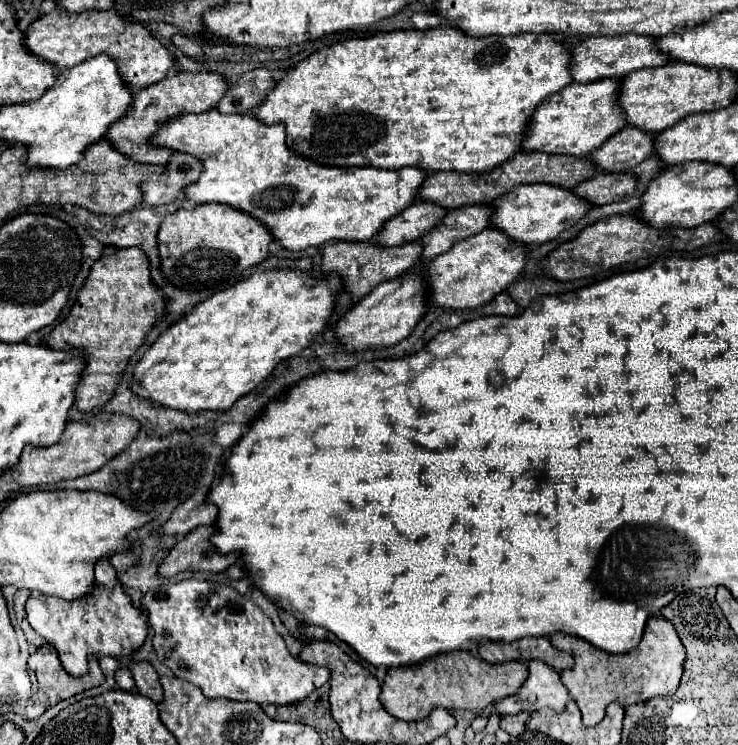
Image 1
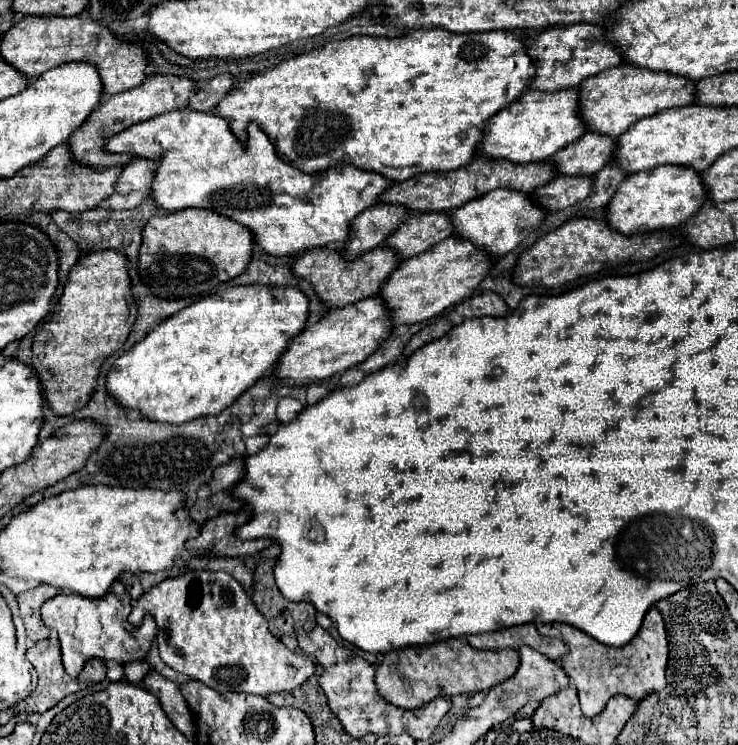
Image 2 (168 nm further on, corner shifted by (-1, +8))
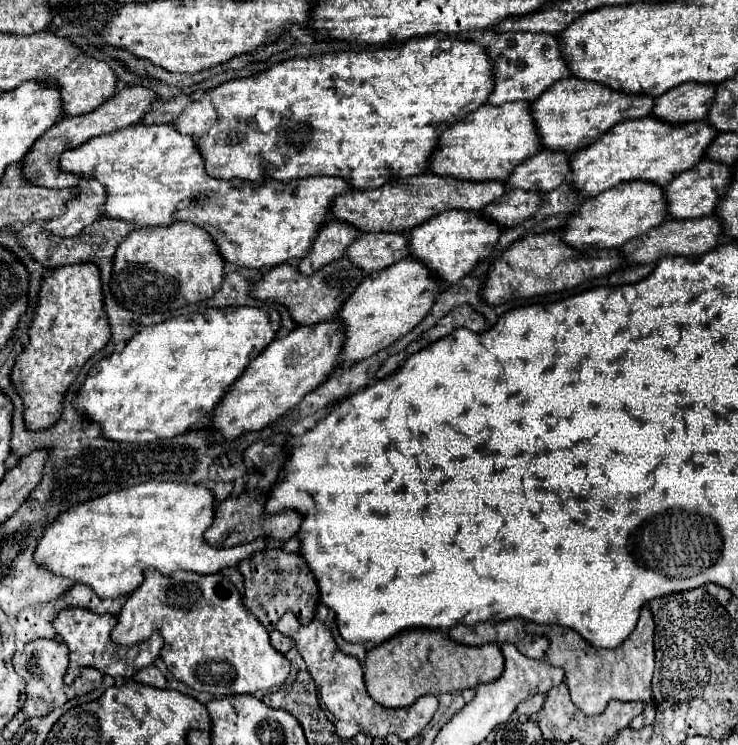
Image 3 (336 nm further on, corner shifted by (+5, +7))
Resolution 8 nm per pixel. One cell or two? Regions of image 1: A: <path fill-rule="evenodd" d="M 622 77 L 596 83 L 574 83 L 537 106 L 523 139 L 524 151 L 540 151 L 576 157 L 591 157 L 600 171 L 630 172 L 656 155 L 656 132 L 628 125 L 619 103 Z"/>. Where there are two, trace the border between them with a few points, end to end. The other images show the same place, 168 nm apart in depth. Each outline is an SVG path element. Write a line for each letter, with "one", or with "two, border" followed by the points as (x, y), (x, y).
A: two, border (627, 125), (611, 135), (588, 155)

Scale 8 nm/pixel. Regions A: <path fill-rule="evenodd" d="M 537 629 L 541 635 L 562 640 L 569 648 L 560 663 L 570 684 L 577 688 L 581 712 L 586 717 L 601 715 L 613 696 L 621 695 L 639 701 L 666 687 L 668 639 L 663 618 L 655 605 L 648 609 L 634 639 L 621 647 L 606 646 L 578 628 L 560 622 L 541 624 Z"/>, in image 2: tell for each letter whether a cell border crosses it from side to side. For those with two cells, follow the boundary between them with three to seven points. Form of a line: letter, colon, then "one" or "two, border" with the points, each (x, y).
A: one

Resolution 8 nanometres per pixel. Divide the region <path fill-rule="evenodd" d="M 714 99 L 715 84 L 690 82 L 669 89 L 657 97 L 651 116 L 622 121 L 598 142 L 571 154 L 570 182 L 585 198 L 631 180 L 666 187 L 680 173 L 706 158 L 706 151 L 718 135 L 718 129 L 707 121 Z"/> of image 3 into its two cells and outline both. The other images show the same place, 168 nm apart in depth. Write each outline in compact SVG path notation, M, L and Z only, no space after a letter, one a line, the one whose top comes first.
M683 83L658 96L651 116L672 123L707 119L715 99L715 84Z
M648 116L622 121L604 133L598 142L571 154L570 182L585 198L595 197L631 180L651 182L664 188L680 173L706 158L706 151L716 135L718 129L707 119L672 123Z

